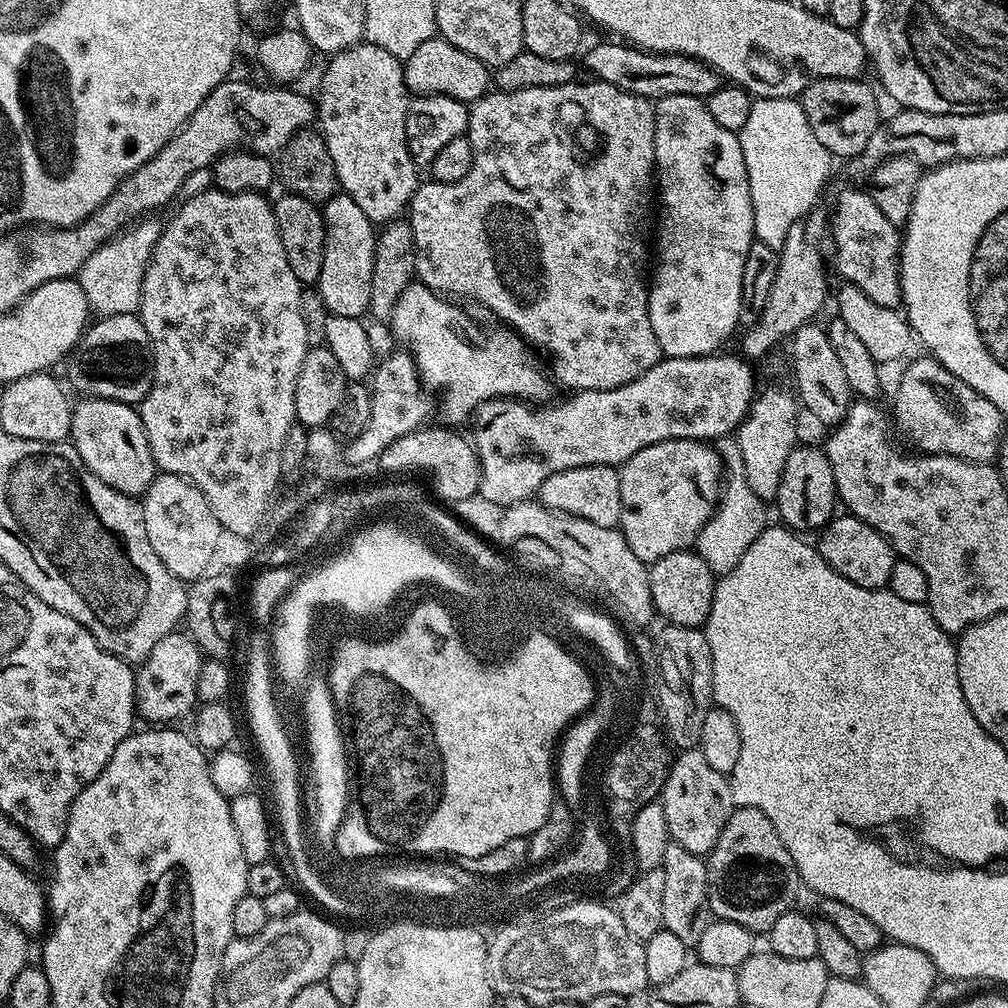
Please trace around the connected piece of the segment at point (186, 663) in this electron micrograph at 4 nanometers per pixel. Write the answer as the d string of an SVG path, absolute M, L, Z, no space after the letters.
M173 634L162 638L144 663L135 669L136 710L141 717L152 720L153 725L168 726L179 716L184 716L197 707L196 691L198 676L205 662L199 646L188 634Z

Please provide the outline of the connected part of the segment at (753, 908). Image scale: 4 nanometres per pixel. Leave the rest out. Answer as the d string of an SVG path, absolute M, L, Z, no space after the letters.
M733 807L730 818L718 838L718 842L706 857L708 866L708 906L711 915L718 920L738 922L738 926L746 926L753 934L767 933L768 929L782 918L782 914L793 907L796 895L802 889L802 881L794 866L794 858L790 858L790 850L782 846L782 838L771 824L770 818L762 814L762 810Z

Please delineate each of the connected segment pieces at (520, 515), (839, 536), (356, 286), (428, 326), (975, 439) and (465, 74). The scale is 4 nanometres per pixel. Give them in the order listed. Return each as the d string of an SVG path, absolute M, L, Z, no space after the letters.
M533 498L507 505L501 511L495 539L510 546L537 540L550 551L589 568L596 575L597 582L608 591L609 598L624 611L625 618L636 624L648 624L652 616L657 615L654 598L650 594L649 565L630 550L630 542L626 542L619 527L597 526L595 522L586 522L577 516L563 515Z
M836 514L819 529L818 536L822 558L826 558L828 565L838 574L842 574L842 578L854 582L854 586L887 589L890 570L894 570L894 562L898 557L887 538L878 534L874 526L866 526L866 522L856 516Z
M337 194L322 206L326 250L322 258L322 274L318 291L328 313L334 316L363 317L370 306L370 290L374 274L377 229L372 220L362 214L354 198Z
M413 282L406 290L402 290L390 317L392 332L404 343L401 345L412 356L424 387L429 390L444 388L444 393L438 396L438 416L440 412L440 420L445 425L467 425L476 409L487 400L511 398L525 402L548 402L553 399L553 381L547 371L540 372L535 358L532 357L533 349L524 337L504 326L496 326L487 336L482 329L476 328L475 322L462 309L455 308L452 304L455 303L449 302L441 293L430 291L425 284Z
M923 355L903 369L901 386L891 397L890 416L895 427L897 424L908 435L909 442L916 447L913 449L929 456L957 456L959 460L969 460L975 464L995 461L1000 455L1000 441L1006 436L1006 418L998 410L998 406L994 406L994 402L990 402L985 396L977 396L973 388L966 386L962 378L950 374L950 370L939 364L935 356Z
M433 38L422 42L410 58L403 61L404 81L409 93L416 96L449 96L455 100L471 102L479 100L490 88L490 69L478 58L466 54L466 50L458 50L450 42L442 38Z

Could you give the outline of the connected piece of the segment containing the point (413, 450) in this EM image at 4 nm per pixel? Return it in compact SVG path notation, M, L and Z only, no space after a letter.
M437 424L416 429L408 435L392 442L380 455L379 467L382 466L388 474L430 474L431 489L435 495L446 504L455 504L464 498L470 498L479 493L481 484L481 462L471 441L448 426Z

